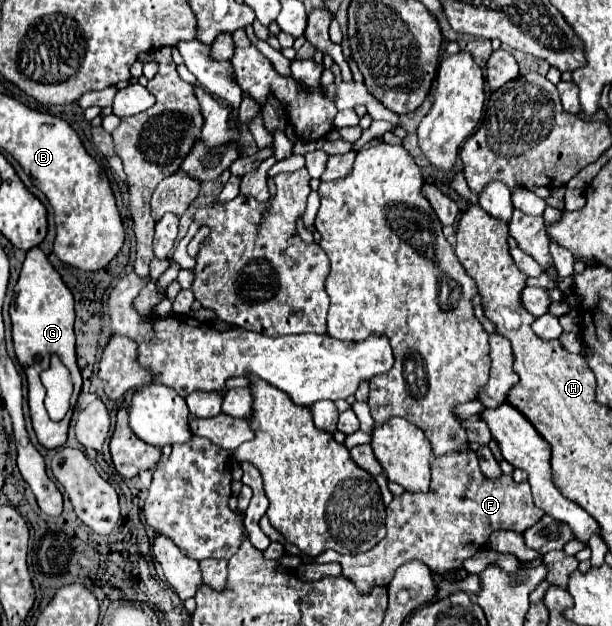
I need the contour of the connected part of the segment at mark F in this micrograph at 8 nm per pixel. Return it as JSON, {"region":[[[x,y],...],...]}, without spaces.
{"region":[[[474,450],[434,456],[430,468],[430,492],[404,492],[394,498],[386,508],[388,534],[370,552],[342,556],[328,550],[320,554],[316,562],[338,562],[342,566],[342,576],[348,578],[360,594],[368,594],[374,586],[388,586],[398,566],[412,560],[424,562],[432,574],[454,576],[464,568],[462,564],[466,558],[486,546],[492,532],[514,530],[522,534],[544,516],[532,502],[528,482],[518,484],[510,474],[486,478],[478,468]]]}

